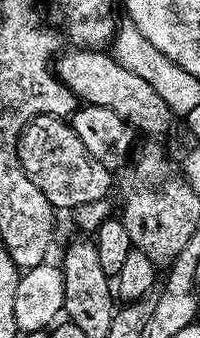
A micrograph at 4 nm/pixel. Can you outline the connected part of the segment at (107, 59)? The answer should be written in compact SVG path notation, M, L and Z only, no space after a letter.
M70 47L67 50L66 54L63 52L57 58L56 76L74 92L75 97L87 105L99 105L108 107L108 111L116 111L116 115L120 115L120 119L127 121L133 129L141 132L143 129L151 133L154 139L162 139L158 137L164 136L173 127L176 115L168 103L156 95L156 90L145 79L140 79L140 75L136 75L136 71L120 67L120 63L109 52L94 47Z

